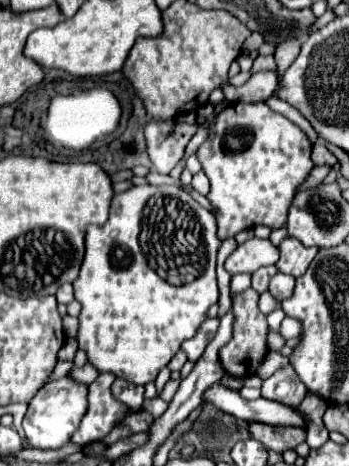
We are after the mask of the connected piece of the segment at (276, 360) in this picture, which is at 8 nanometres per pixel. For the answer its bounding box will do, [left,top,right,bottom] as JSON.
[256,351,290,379]

